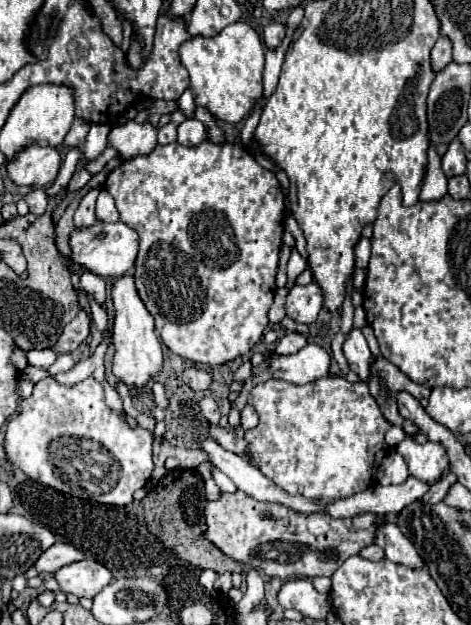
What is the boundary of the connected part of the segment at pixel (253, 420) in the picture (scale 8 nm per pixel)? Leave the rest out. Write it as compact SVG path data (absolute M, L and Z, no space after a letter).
M246 404L246 406L242 408L240 416L242 416L242 418L240 418L240 420L242 420L240 424L242 424L242 428L244 428L244 430L252 430L254 426L258 426L258 414L254 412L254 408L252 408L252 406L248 406L248 404Z

